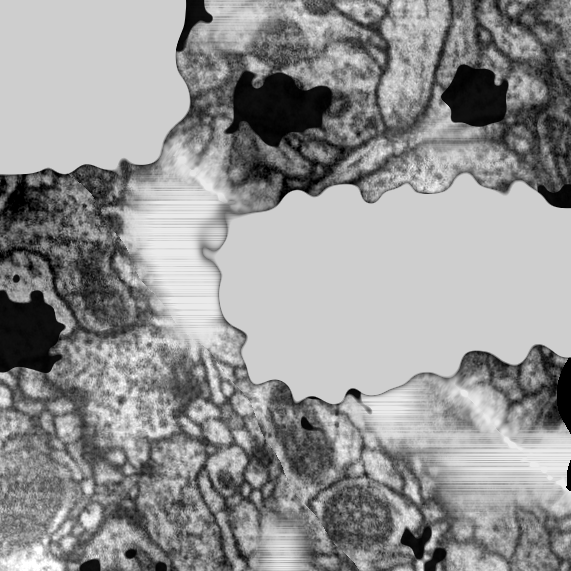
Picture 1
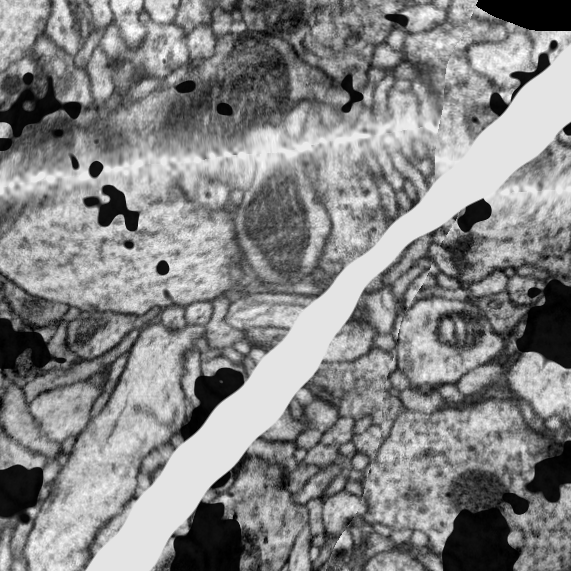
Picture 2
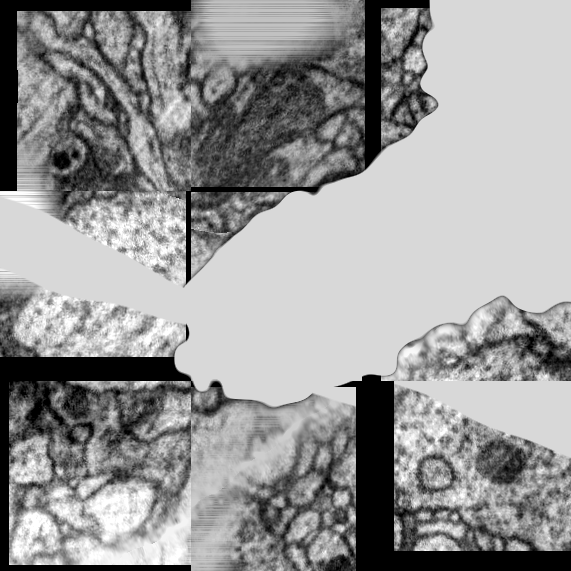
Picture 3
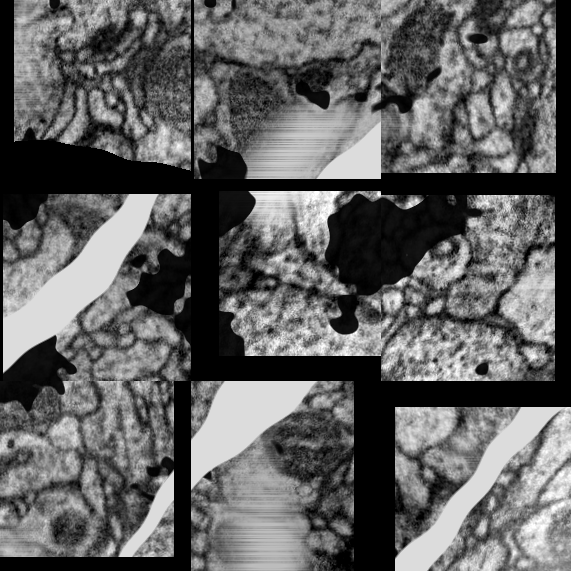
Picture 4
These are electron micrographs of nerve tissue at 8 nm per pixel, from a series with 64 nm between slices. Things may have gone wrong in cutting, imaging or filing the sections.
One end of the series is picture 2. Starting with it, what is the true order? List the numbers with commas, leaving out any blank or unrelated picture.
2, 3, 4, 1

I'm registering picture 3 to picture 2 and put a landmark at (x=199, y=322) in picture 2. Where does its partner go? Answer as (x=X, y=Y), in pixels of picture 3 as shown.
(x=238, y=406)

